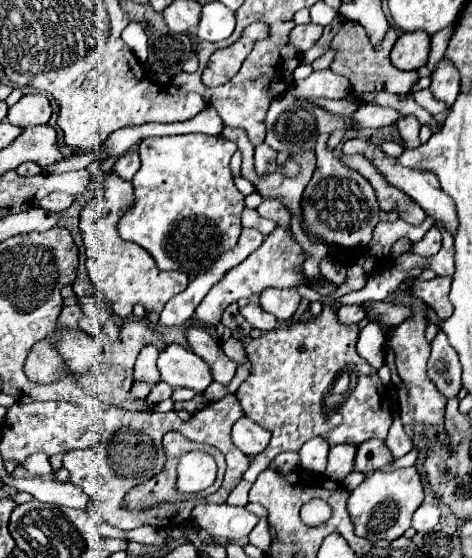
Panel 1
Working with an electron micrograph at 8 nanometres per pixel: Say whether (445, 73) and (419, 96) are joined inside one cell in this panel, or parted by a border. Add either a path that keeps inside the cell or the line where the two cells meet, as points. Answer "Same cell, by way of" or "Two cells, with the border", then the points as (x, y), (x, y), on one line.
Two cells, with the border (429, 89), (430, 92), (432, 92), (432, 96), (434, 96), (434, 98), (438, 100), (438, 102), (444, 102), (444, 104), (446, 104), (447, 109)

